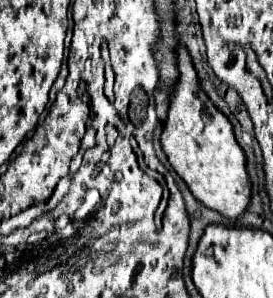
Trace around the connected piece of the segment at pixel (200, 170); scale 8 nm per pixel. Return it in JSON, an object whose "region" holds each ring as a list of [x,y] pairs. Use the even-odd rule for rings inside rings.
{"region":[[[178,47],[178,69],[180,79],[172,95],[166,127],[160,135],[164,153],[168,155],[172,169],[184,179],[192,195],[204,207],[214,209],[230,221],[236,221],[248,211],[252,201],[252,183],[246,171],[246,153],[238,145],[228,117],[220,113],[200,89],[190,55],[184,47]],[[202,111],[208,111],[212,119],[204,121]]]}

